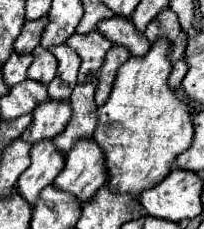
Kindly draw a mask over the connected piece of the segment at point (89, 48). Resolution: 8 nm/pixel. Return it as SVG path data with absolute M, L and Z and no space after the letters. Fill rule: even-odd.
M91 31L87 35L75 33L71 39L67 39L67 45L81 57L79 83L87 83L93 79L93 75L97 75L107 51L113 47L113 43L109 39L103 39L99 31Z

